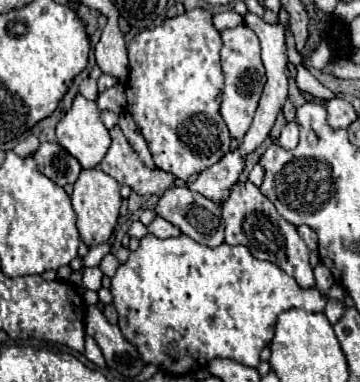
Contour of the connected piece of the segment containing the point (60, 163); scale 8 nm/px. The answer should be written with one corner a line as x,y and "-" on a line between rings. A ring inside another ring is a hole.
40,144
40,148
34,154
34,160
38,164
38,170
58,186
74,184
82,170
80,162
72,154
68,154
60,144

